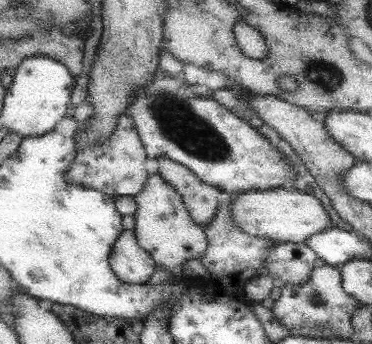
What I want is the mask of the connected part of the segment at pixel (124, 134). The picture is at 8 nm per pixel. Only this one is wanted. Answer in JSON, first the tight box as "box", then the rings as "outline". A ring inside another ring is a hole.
{"box":[68,113,149,197],"outline":[[[127,113],[119,116],[119,123],[114,135],[109,142],[103,142],[101,146],[89,146],[81,150],[77,147],[78,157],[68,171],[68,180],[78,184],[102,190],[107,195],[114,197],[129,196],[136,197],[143,193],[146,183],[149,181],[147,171],[146,146],[139,135],[134,119]]]}

